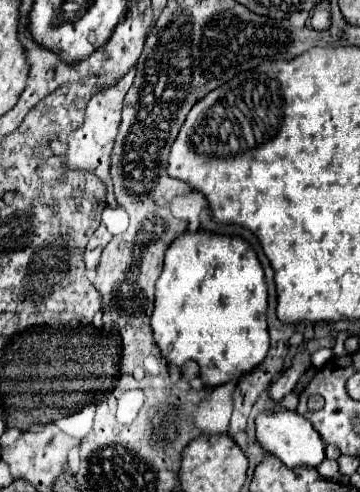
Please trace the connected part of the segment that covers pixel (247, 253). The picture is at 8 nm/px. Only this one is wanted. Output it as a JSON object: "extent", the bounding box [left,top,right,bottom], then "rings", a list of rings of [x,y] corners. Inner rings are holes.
{"extent":[151,230,269,388],"rings":[[[197,230],[183,232],[175,242],[171,242],[165,254],[163,272],[155,284],[155,310],[151,316],[155,342],[169,362],[183,366],[183,362],[195,358],[199,362],[203,382],[211,388],[241,378],[267,356],[269,334],[265,312],[267,286],[263,268],[245,238]]]}

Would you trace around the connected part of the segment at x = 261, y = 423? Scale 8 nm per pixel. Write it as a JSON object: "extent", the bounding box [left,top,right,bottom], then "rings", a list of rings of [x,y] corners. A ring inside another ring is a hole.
{"extent":[255,408,325,470],"rings":[[[277,408],[277,410],[261,412],[255,418],[255,430],[257,430],[257,442],[261,444],[261,448],[267,454],[279,458],[291,470],[299,466],[319,468],[319,464],[325,460],[325,444],[321,440],[321,434],[311,426],[311,422],[307,422],[307,418],[303,418],[295,410]]]}

